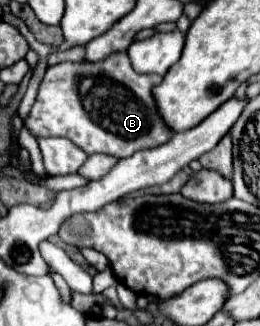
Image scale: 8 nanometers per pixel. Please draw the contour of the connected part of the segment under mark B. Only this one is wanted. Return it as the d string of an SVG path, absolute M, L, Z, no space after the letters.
M111 54L109 58L91 64L91 62L61 62L55 66L49 66L45 72L45 78L39 86L37 100L33 104L33 110L29 118L25 120L25 126L33 136L59 136L67 138L73 144L77 144L87 154L111 154L117 158L127 158L133 152L155 148L165 144L169 138L173 138L175 132L171 132L165 124L165 120L159 114L157 102L153 98L153 88L161 84L161 76L157 74L137 74L131 68L127 54Z

